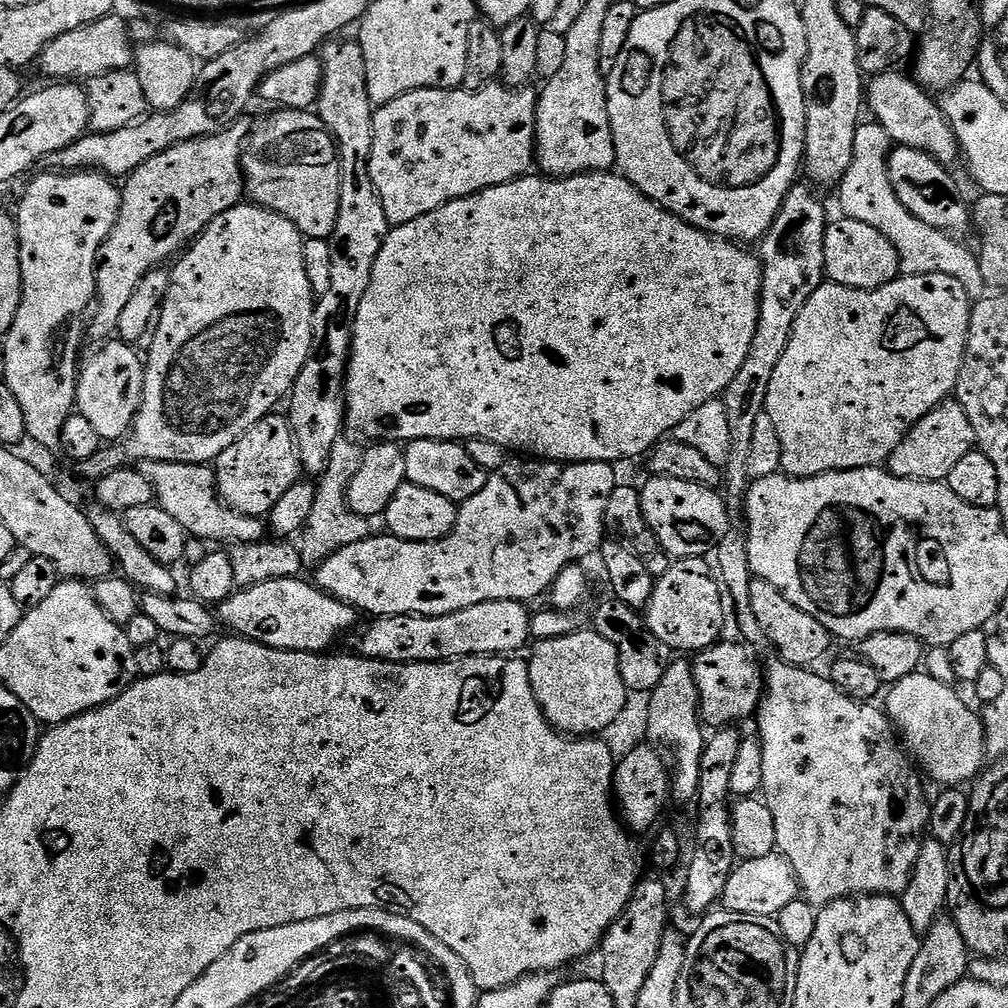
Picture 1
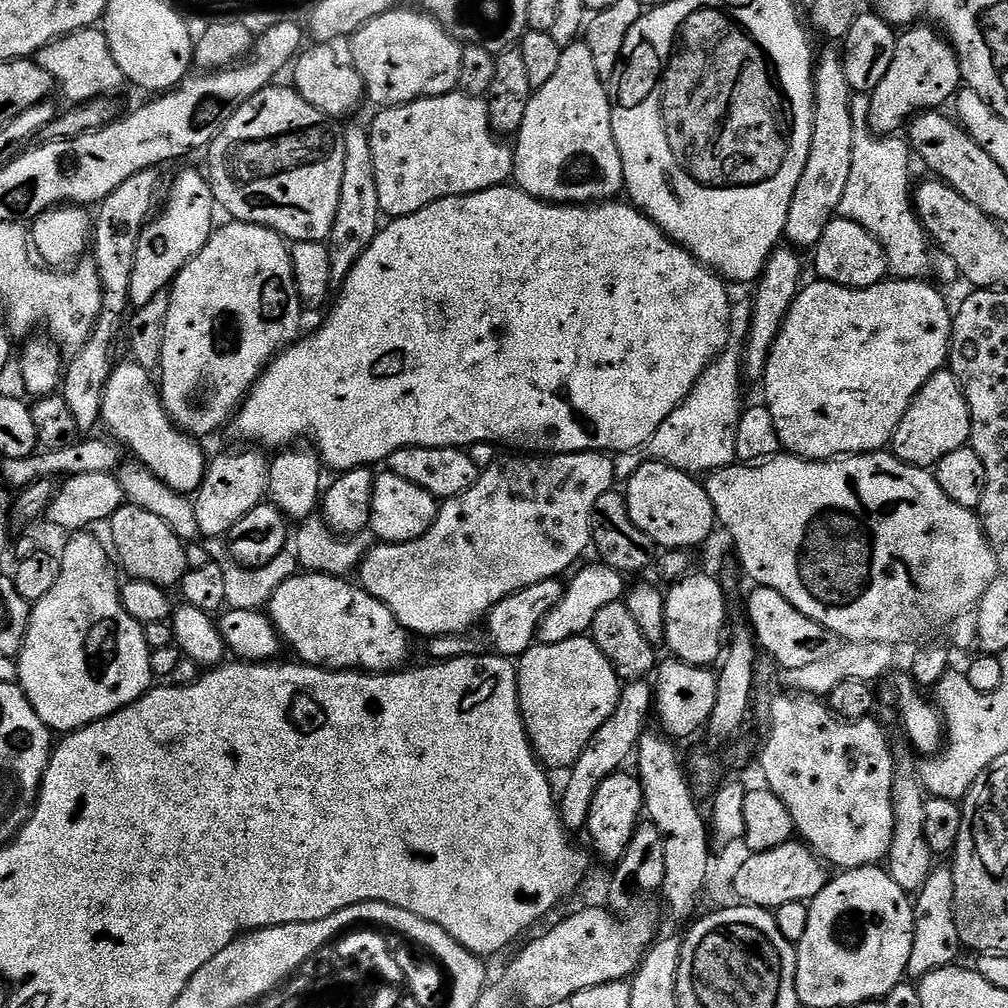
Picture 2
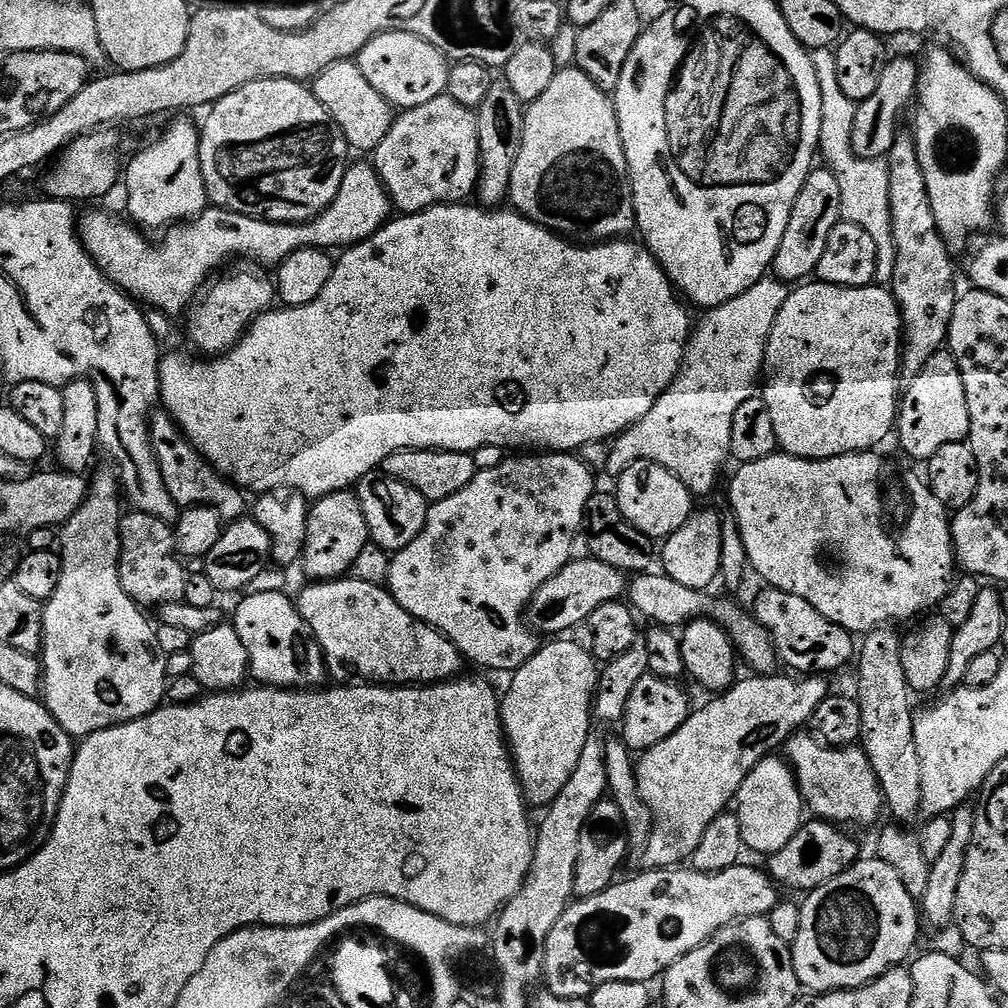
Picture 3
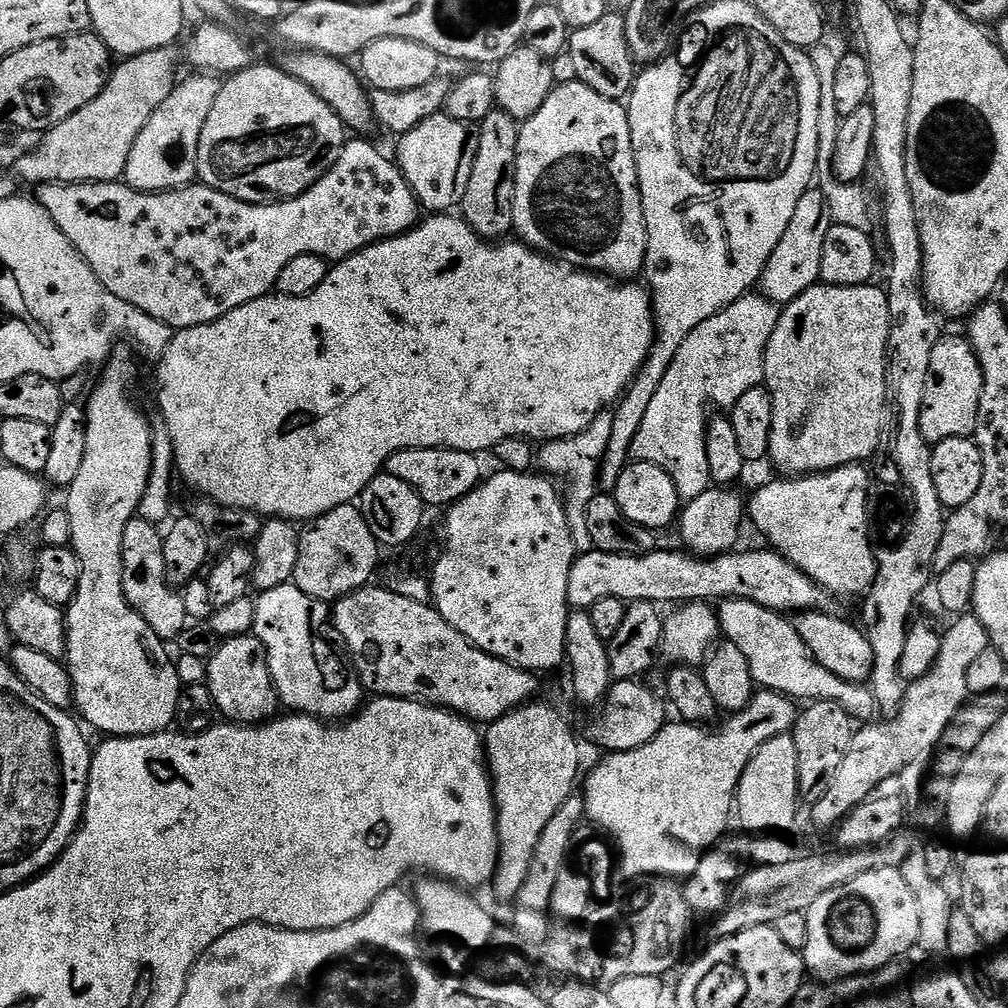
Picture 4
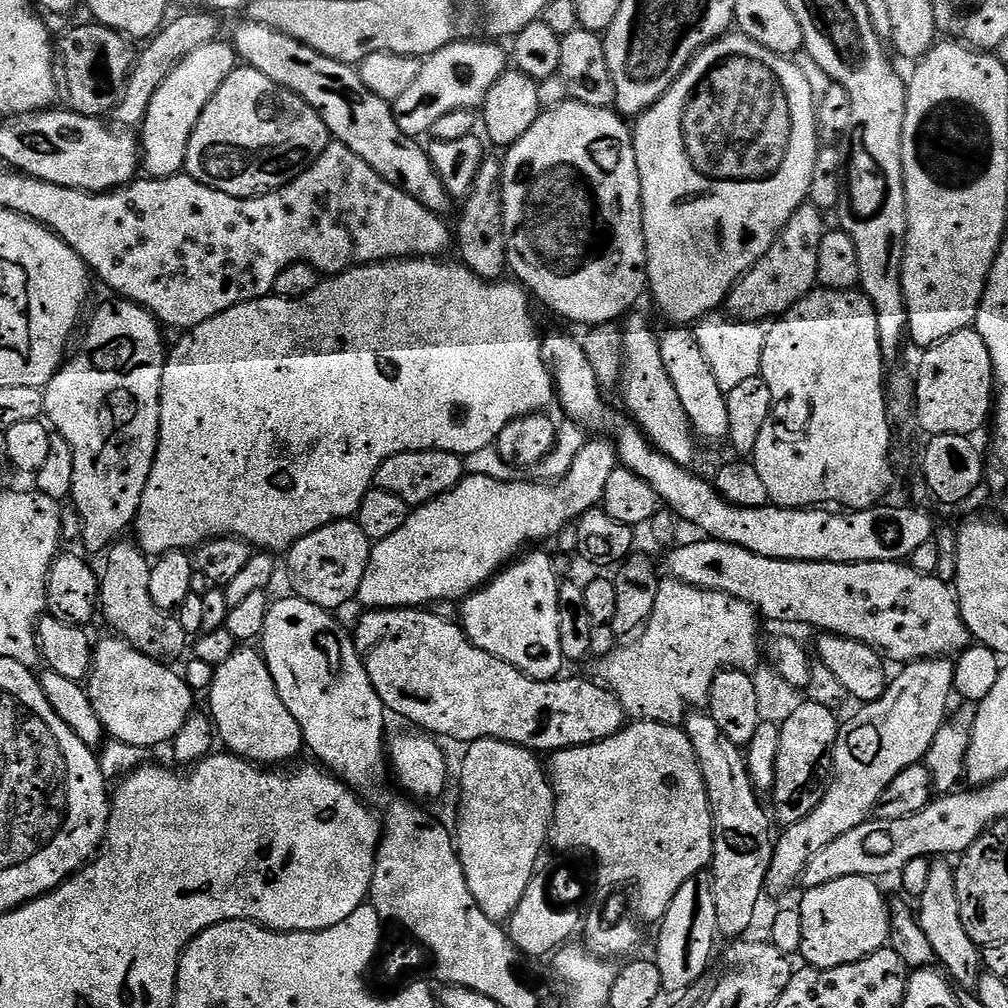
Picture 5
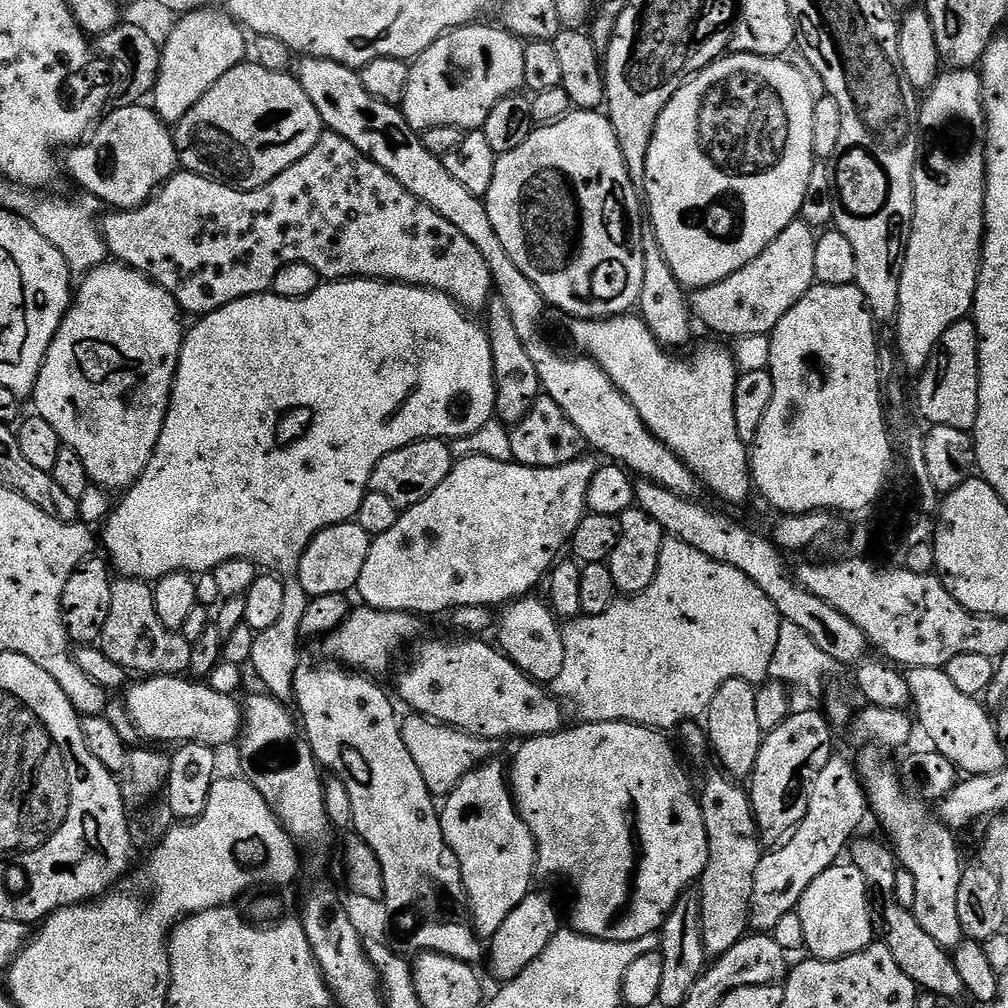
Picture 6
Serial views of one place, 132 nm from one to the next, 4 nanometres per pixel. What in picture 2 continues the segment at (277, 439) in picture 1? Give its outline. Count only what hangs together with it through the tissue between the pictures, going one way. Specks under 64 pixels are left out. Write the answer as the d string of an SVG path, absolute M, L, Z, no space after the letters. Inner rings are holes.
M260 450L248 451L252 452L224 452L208 460L204 481L194 496L201 537L227 537L232 528L267 497L269 457Z

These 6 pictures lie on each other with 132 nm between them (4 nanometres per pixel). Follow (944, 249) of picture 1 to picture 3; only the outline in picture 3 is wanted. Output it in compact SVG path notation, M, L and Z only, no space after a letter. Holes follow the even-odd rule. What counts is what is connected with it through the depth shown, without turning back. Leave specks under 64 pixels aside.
M818 48L811 53L814 74L818 74L818 90L822 90L822 130L820 131L820 147L818 156L821 161L831 170L834 178L838 178L838 190L842 194L840 203L840 218L845 224L862 226L866 234L870 234L870 239L874 242L876 251L876 279L875 283L880 286L891 285L894 278L894 234L892 233L892 223L890 222L890 194L888 193L888 161L863 160L854 154L850 134L854 126L854 114L856 113L857 101L846 98L846 93L842 86L838 86L838 69L835 68L836 54L832 48Z

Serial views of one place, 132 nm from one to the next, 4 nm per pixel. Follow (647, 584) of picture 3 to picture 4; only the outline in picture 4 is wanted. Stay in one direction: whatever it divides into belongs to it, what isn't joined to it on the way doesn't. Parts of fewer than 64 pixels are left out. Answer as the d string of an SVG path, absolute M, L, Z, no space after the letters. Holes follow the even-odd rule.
M749 599L723 600L716 610L721 635L746 657L753 683L761 689L778 692L787 698L801 702L834 701L843 706L853 721L867 723L877 715L876 700L871 687L846 682L814 659L802 638L799 638L795 623L783 613L758 606Z

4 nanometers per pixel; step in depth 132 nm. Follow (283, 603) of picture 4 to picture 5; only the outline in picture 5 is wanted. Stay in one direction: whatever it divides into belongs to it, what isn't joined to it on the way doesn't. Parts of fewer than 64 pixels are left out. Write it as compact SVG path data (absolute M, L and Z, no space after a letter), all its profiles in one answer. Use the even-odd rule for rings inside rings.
M295 594L281 600L273 599L262 633L264 660L274 678L274 686L278 686L282 702L286 702L286 710L290 710L290 714L298 718L298 726L302 726L307 751L312 751L327 771L343 780L369 805L377 806L388 796L384 783L388 776L390 780L390 760L386 755L384 731L388 728L389 717L382 698L370 682L370 674L366 674L364 659L356 648L353 633L349 629L347 632L332 616L335 615L331 611L314 606L314 602L306 602Z

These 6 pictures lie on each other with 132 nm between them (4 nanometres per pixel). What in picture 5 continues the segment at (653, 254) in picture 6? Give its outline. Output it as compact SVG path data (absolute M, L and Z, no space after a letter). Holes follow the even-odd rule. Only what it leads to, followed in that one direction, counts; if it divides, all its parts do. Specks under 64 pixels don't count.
M670 326L666 330L662 338L659 337L658 353L679 394L679 400L687 412L695 435L701 441L725 441L729 432L727 395L718 384L709 360L702 353L702 346L698 345L695 331L686 326Z

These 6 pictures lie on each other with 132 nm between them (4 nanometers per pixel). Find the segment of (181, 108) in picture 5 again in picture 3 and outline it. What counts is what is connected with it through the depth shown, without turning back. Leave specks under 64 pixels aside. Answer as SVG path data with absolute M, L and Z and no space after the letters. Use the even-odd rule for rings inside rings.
M176 118L172 125L157 138L153 144L148 144L132 161L127 161L126 171L122 176L122 188L128 191L128 212L133 225L141 229L160 228L187 222L194 216L199 216L205 208L209 207L208 188L204 184L204 175L200 165L200 128L192 125L188 120Z

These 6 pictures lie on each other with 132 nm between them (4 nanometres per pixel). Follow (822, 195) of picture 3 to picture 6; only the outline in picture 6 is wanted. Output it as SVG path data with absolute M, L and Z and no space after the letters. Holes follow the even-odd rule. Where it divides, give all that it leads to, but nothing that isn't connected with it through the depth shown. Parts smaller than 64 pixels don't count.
M794 222L790 226L786 226L786 230L782 230L782 234L778 234L778 238L774 242L770 242L770 246L766 246L766 250L762 250L762 254L758 254L758 258L754 258L746 266L742 266L742 270L738 270L734 274L730 274L722 282L712 284L708 288L698 288L691 293L690 296L690 311L691 315L701 320L706 327L712 332L717 332L720 336L732 336L731 338L739 338L742 336L768 336L778 326L778 322L784 317L790 309L797 304L816 283L816 275L814 274L814 246L816 245L817 233L809 224L803 222Z

